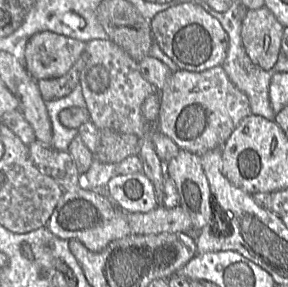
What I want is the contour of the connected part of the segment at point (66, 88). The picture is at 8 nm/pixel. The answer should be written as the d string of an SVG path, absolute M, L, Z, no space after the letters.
M84 51L65 75L53 79L38 80L37 85L44 101L57 100L69 95L79 84L80 74L87 59L87 53Z

